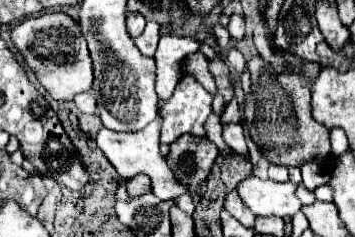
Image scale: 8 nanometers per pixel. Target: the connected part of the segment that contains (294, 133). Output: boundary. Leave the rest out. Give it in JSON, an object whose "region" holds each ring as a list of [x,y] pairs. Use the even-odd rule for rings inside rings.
{"region":[[[288,52],[280,56],[288,60],[292,72],[270,72],[272,68],[262,60],[262,56],[254,56],[248,62],[248,70],[252,74],[252,94],[244,102],[244,120],[250,136],[272,164],[300,166],[306,160],[324,164],[324,160],[330,156],[328,130],[322,128],[310,114],[310,80],[318,76],[320,66],[302,62]]]}

